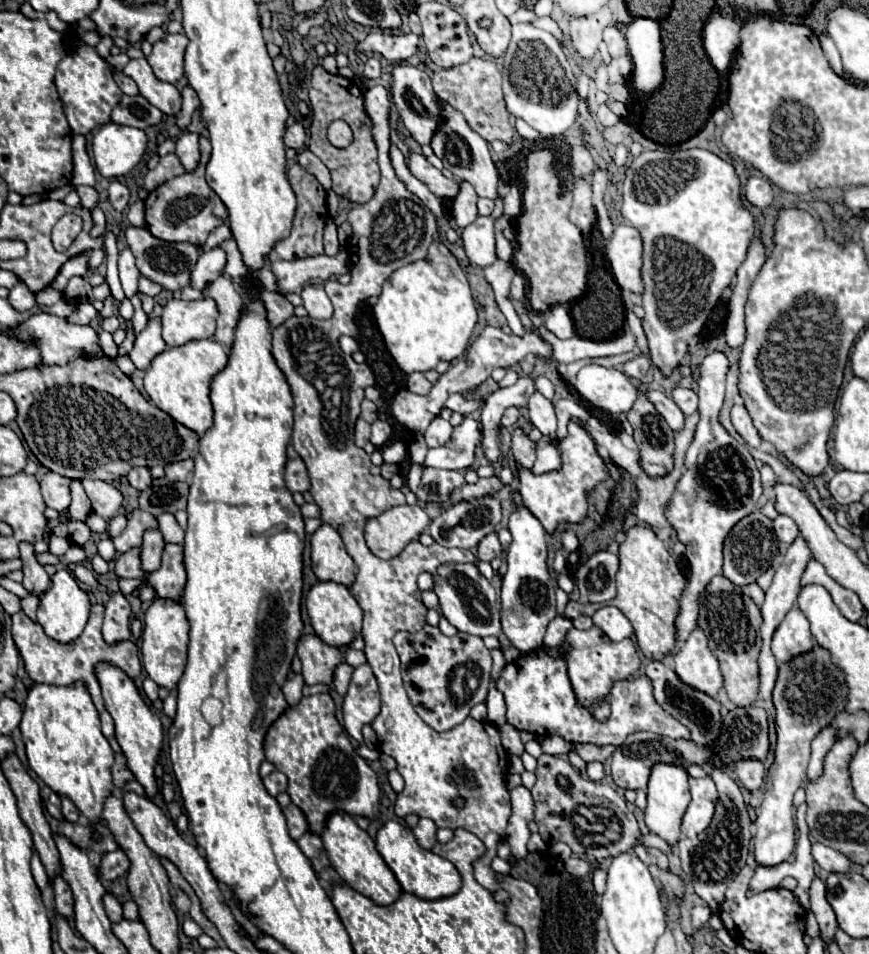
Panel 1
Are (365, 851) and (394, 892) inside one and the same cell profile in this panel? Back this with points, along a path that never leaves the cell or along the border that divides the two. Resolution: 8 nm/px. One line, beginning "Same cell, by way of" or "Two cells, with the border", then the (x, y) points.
Same cell, by way of (375, 873)

